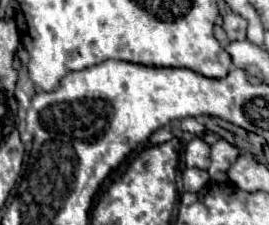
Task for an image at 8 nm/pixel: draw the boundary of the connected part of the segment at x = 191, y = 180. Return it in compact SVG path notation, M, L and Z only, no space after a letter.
M187 168L187 170L183 172L183 184L185 184L185 190L189 190L189 192L201 190L207 182L209 182L209 172L207 172L207 170Z

